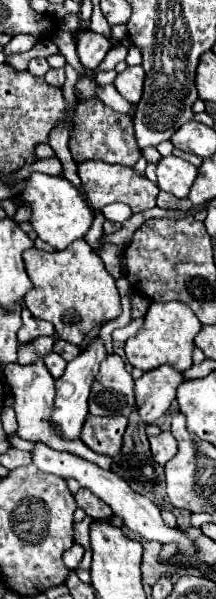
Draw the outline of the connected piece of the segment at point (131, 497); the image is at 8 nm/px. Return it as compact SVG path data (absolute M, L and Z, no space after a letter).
M35 442L33 450L31 450L29 454L31 454L33 464L35 464L41 472L55 474L55 476L65 478L65 480L73 478L73 480L77 480L83 488L89 488L97 498L101 498L105 504L111 506L111 510L113 510L115 516L123 518L123 524L125 524L129 530L141 534L141 536L147 538L147 540L157 540L157 542L161 542L161 544L175 544L175 546L177 546L177 552L179 552L183 558L193 558L193 556L197 554L195 540L191 540L183 530L167 526L167 524L163 522L163 518L161 518L159 506L153 504L149 498L145 498L145 496L133 492L133 490L129 488L129 484L123 482L115 472L103 470L103 468L91 464L89 460L83 460L83 458L71 454L71 452L53 450L53 448L49 448L47 444L43 444L43 442Z

